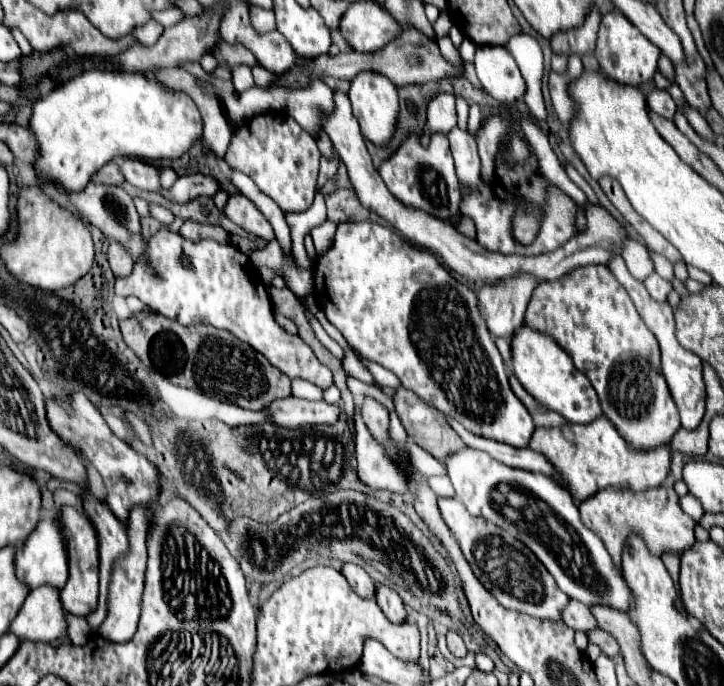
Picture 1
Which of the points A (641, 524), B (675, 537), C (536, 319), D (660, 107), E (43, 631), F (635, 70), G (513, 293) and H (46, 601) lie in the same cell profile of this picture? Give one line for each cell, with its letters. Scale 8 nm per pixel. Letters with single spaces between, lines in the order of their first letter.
A B
C
D
E H
F
G

